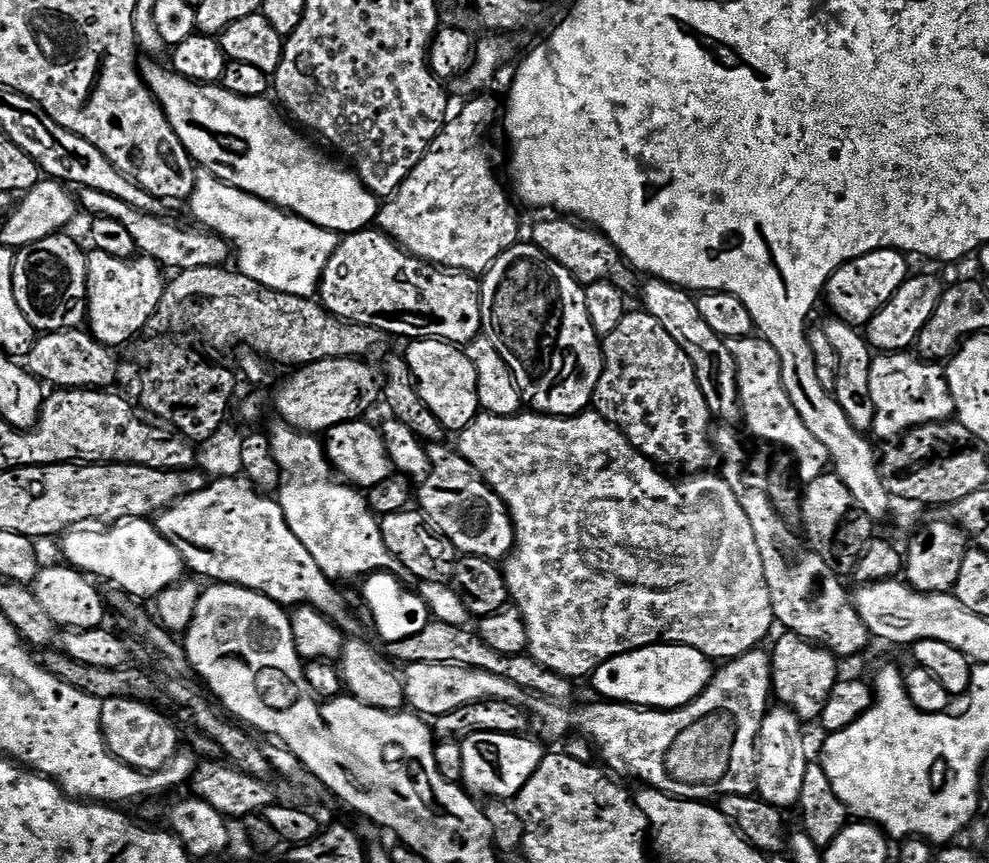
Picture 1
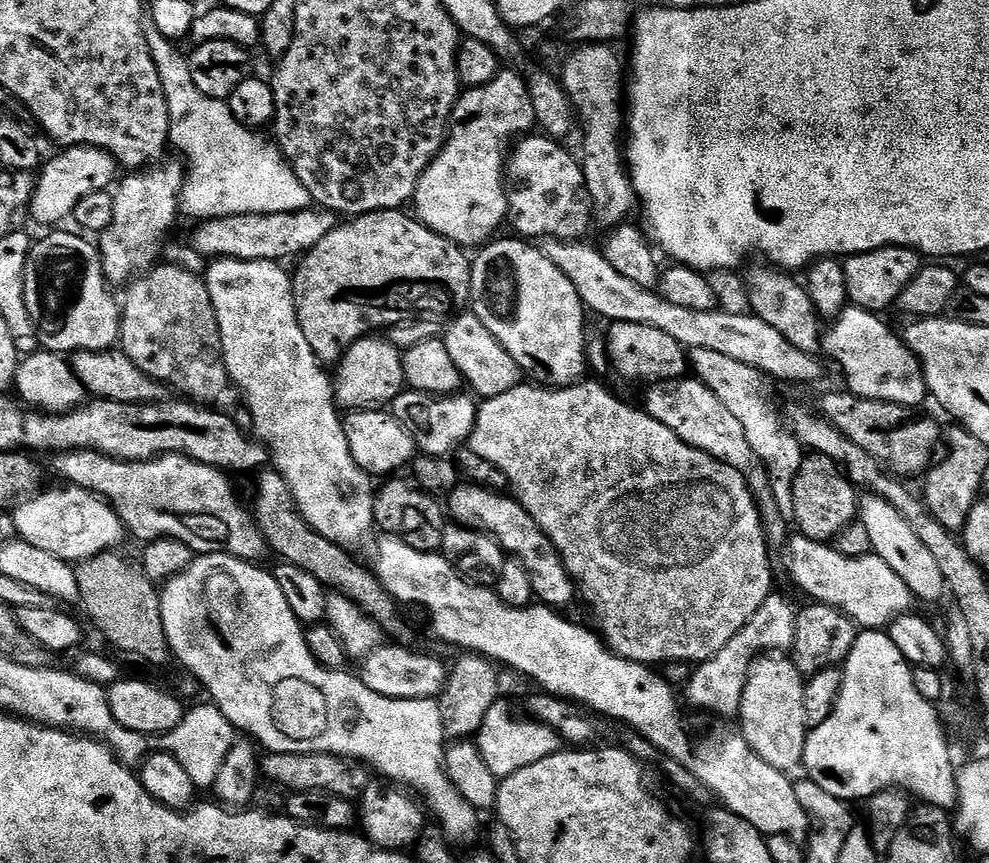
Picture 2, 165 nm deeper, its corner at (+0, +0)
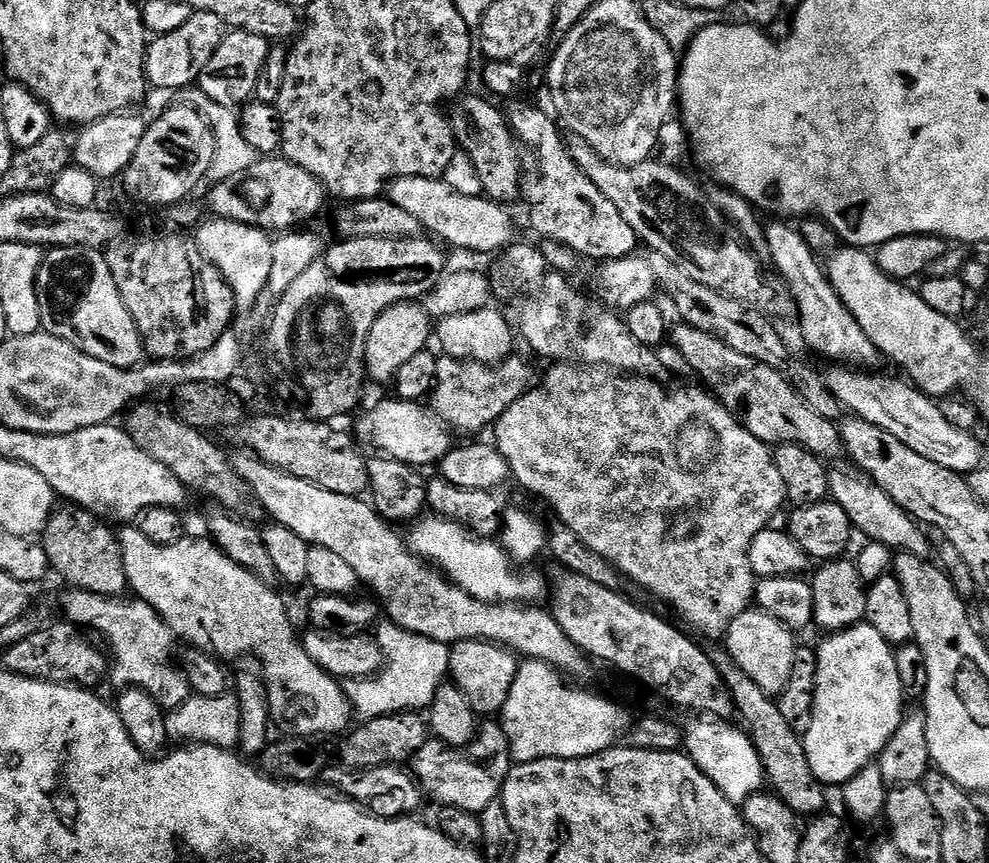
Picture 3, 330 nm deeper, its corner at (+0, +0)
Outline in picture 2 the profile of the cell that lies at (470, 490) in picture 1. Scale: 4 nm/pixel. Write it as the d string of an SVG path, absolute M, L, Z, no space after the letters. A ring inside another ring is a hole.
M464 482L452 489L446 500L446 508L453 521L459 522L475 532L484 532L494 537L509 557L515 558L527 568L532 576L532 594L541 605L553 610L564 607L578 596L578 585L566 570L554 542L534 522L534 518L511 495L502 495L491 488L480 487L477 483ZM452 511L452 512L451 512ZM544 584L544 588L542 585Z

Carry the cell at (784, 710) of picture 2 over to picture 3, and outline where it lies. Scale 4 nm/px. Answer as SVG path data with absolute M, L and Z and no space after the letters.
M753 606L748 611L738 614L734 622L730 622L726 649L733 656L734 662L762 688L765 694L776 698L788 685L788 679L794 670L798 647L796 636L797 633L787 628L783 620Z

